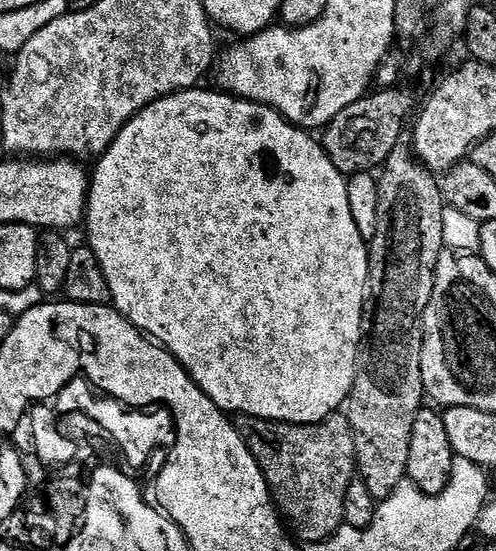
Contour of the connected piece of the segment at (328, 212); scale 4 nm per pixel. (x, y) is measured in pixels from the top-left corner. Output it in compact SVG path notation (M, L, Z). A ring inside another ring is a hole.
M219 89L198 90L176 91L173 95L156 99L150 105L146 105L124 124L124 128L114 137L103 155L95 160L96 168L90 171L90 182L87 184L87 202L82 220L82 228L84 227L85 233L88 234L86 245L94 253L94 257L102 269L102 277L106 277L111 306L116 308L117 313L123 319L129 319L143 335L147 335L165 351L169 351L182 364L184 372L200 386L202 393L206 393L206 397L210 397L210 401L214 401L214 405L221 411L231 413L233 416L249 415L255 419L267 419L269 423L320 423L326 417L337 414L347 404L356 372L358 348L362 343L360 322L364 319L364 286L367 285L368 279L370 283L370 247L350 213L348 179L331 164L321 144L316 139L312 140L308 136L311 134L307 130L295 127L272 107L268 107L264 103L251 103L249 99L238 99L235 95Z

